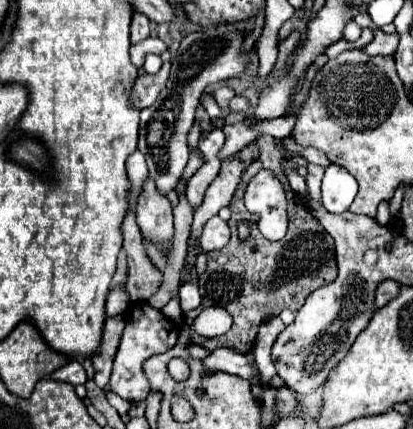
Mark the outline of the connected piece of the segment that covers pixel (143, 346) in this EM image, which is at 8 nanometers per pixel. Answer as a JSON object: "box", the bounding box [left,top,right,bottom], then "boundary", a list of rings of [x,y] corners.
{"box":[109,303,177,403],"boundary":[[[147,303],[133,305],[129,309],[127,325],[125,325],[121,345],[119,345],[119,351],[117,351],[117,357],[115,357],[113,375],[111,375],[111,383],[109,383],[111,391],[117,393],[119,397],[131,401],[131,403],[143,401],[151,391],[149,381],[147,381],[147,377],[143,373],[145,359],[149,359],[151,355],[169,351],[175,345],[175,341],[177,341],[177,327],[175,327],[173,321],[169,321],[161,311],[149,307]]]}

